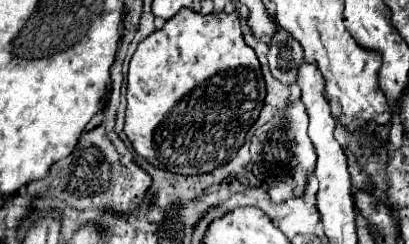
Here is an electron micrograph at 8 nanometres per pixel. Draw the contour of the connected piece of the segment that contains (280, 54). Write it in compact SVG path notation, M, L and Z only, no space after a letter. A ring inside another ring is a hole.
M280 29L272 43L270 43L270 51L268 51L268 63L270 63L270 71L276 79L280 79L286 85L292 85L296 81L296 67L304 61L304 53L300 43L296 43L290 33L286 33L284 29Z

